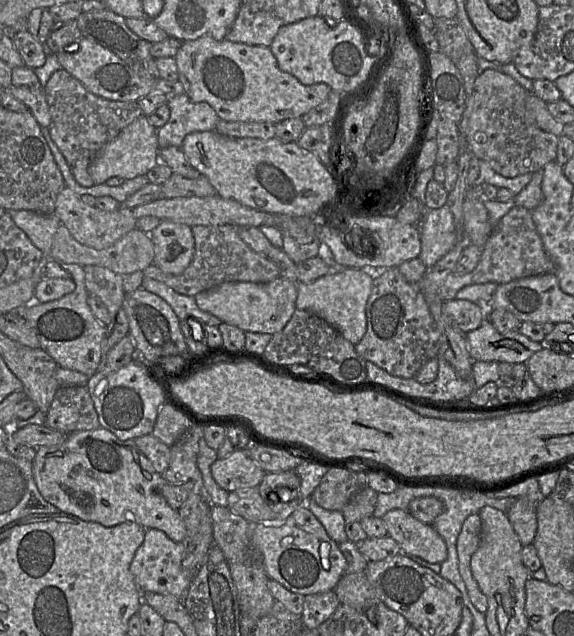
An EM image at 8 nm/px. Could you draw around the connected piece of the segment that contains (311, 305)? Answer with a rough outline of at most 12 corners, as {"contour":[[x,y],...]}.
{"contour":[[333,269],[296,283],[296,308],[352,344],[367,331],[373,277]]}

